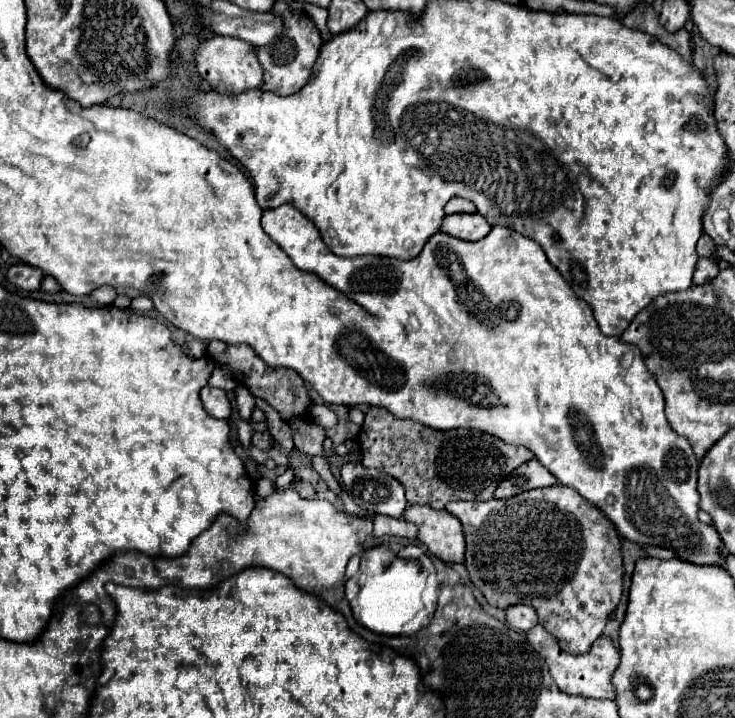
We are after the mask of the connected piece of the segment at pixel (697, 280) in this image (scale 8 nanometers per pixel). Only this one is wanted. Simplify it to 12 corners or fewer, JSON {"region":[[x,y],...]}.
{"region":[[700,259],[694,271],[694,285],[704,285],[718,275],[718,265]]}

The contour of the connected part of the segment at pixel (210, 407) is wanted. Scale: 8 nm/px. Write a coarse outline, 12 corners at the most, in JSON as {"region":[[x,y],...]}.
{"region":[[202,387],[204,411],[228,419],[232,409],[222,389]]}

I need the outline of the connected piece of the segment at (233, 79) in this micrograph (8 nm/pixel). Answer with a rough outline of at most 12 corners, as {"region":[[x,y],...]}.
{"region":[[212,37],[196,49],[198,73],[216,93],[260,89],[250,43]]}

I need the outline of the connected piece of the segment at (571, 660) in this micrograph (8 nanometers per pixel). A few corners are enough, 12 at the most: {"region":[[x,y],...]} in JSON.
{"region":[[542,625],[526,639],[570,695],[614,699],[618,649],[600,635],[570,655]]}

